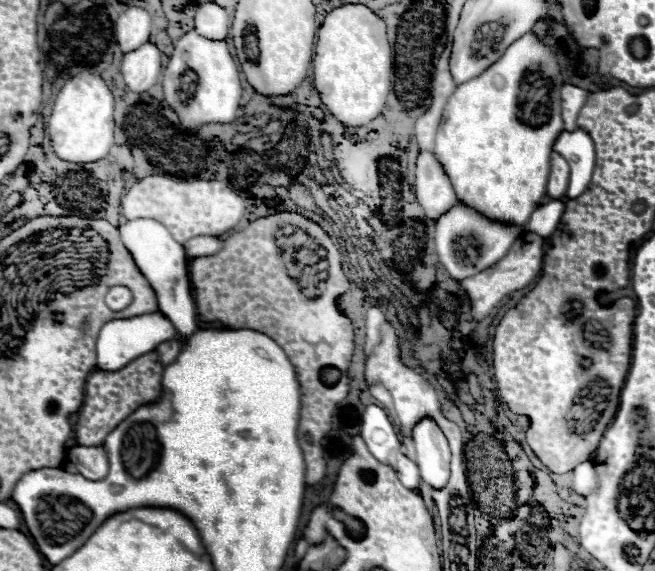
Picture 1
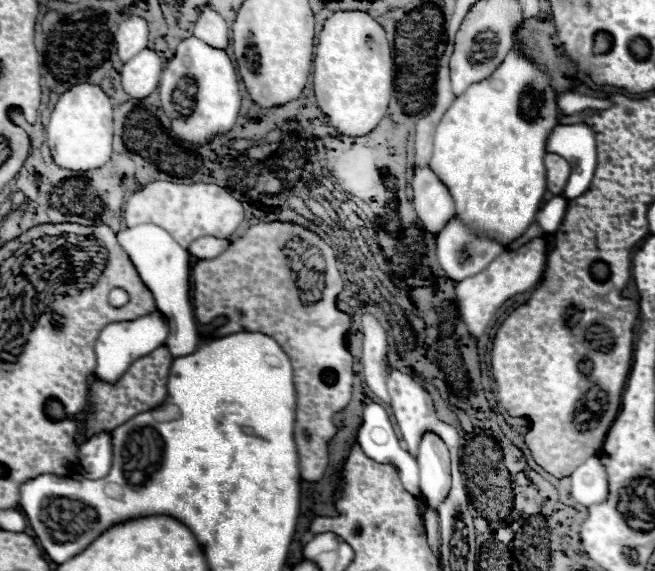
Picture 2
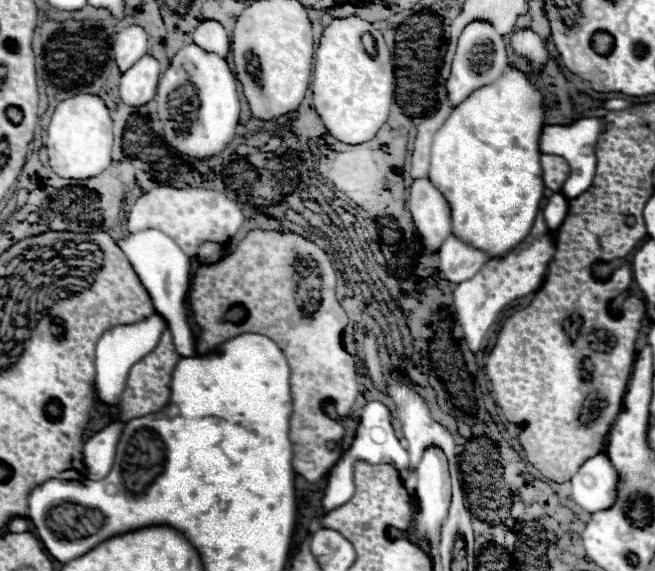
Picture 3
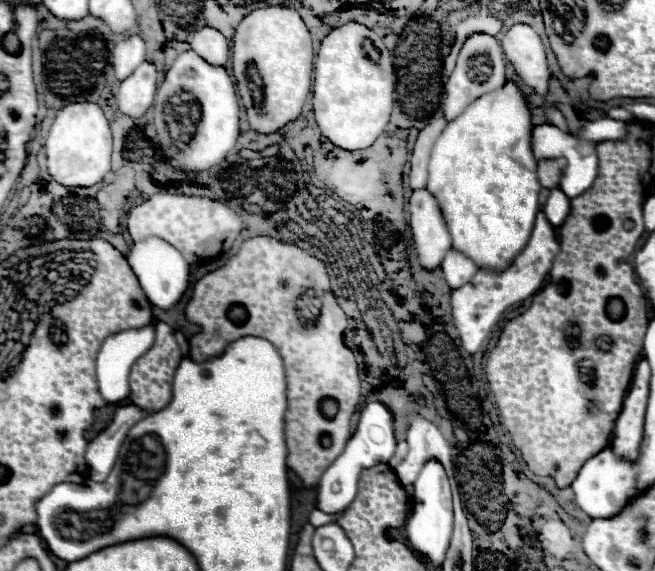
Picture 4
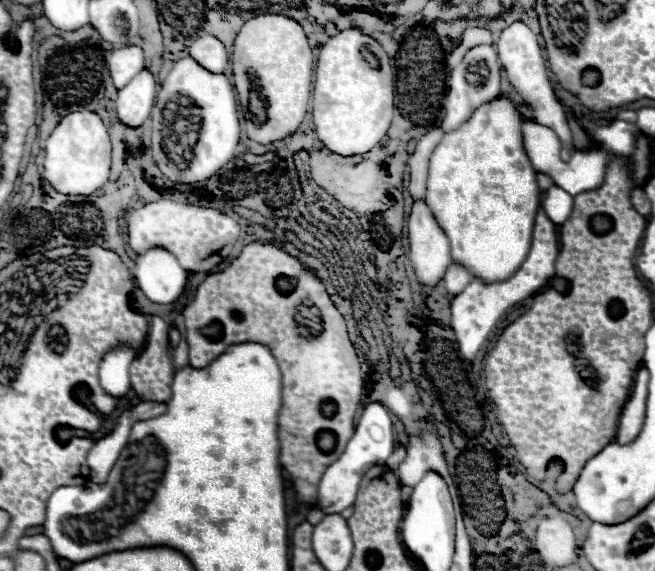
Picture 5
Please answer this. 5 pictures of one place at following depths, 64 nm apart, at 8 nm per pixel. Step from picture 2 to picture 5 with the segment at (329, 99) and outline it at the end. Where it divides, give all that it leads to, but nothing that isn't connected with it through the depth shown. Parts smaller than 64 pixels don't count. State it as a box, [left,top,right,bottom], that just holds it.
[314,28,396,156]

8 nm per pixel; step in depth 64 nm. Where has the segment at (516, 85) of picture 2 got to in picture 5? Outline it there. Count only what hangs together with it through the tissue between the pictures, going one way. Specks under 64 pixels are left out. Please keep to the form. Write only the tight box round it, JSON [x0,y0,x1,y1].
[426,96,540,282]

